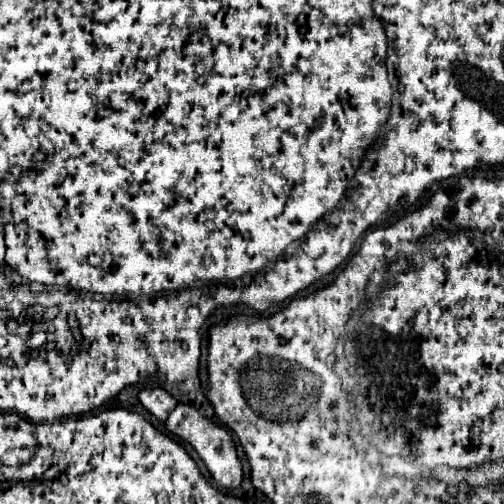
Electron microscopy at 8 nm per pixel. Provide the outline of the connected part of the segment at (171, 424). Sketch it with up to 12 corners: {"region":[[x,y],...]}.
{"region":[[178,404],[166,428],[192,444],[222,488],[238,488],[242,462],[230,432]]}

